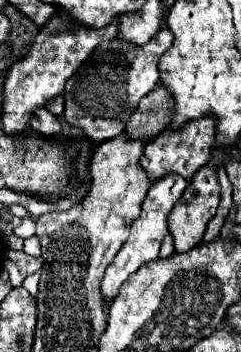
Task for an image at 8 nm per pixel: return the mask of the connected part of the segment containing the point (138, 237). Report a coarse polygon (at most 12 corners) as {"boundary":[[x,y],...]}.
{"boundary":[[177,174],[151,184],[101,282],[105,302],[139,266],[159,256],[167,216],[187,180]]}

